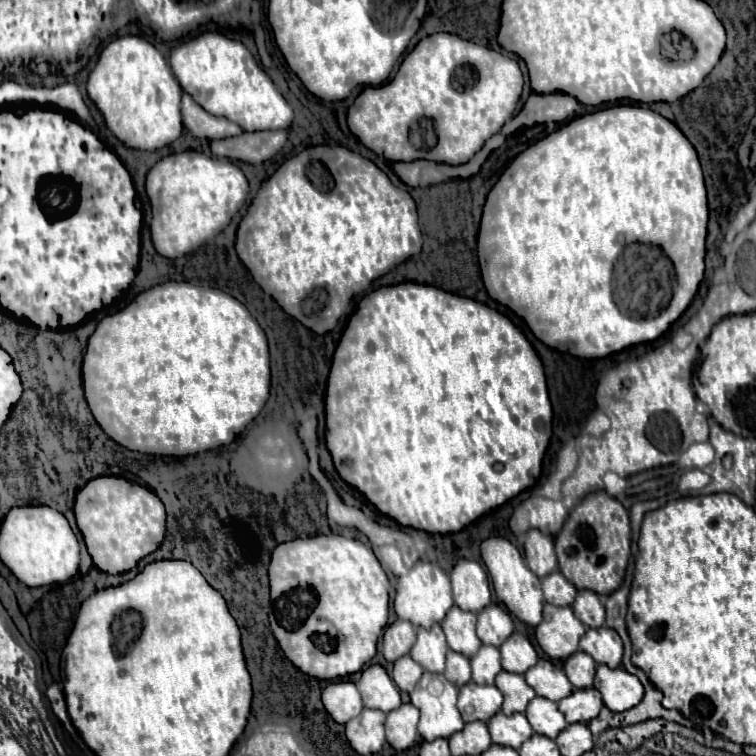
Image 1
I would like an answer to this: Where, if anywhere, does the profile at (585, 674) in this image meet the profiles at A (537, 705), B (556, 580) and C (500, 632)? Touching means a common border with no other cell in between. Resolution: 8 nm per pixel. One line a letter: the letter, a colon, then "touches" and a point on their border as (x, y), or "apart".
A: apart
B: apart
C: apart

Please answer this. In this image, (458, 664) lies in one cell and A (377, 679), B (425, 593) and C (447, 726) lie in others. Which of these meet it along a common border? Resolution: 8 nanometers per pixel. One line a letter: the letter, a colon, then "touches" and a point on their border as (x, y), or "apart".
A: apart
B: apart
C: touches (449, 680)

